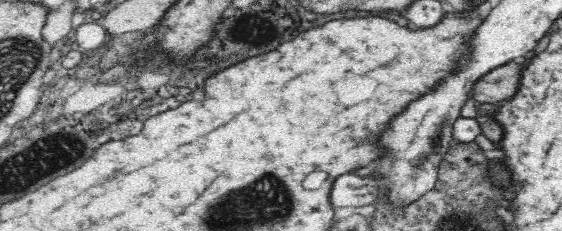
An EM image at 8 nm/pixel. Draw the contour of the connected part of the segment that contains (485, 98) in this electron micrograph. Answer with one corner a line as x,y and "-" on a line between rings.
507,63
480,76
468,96
478,104
496,103
512,97
520,79
520,65

